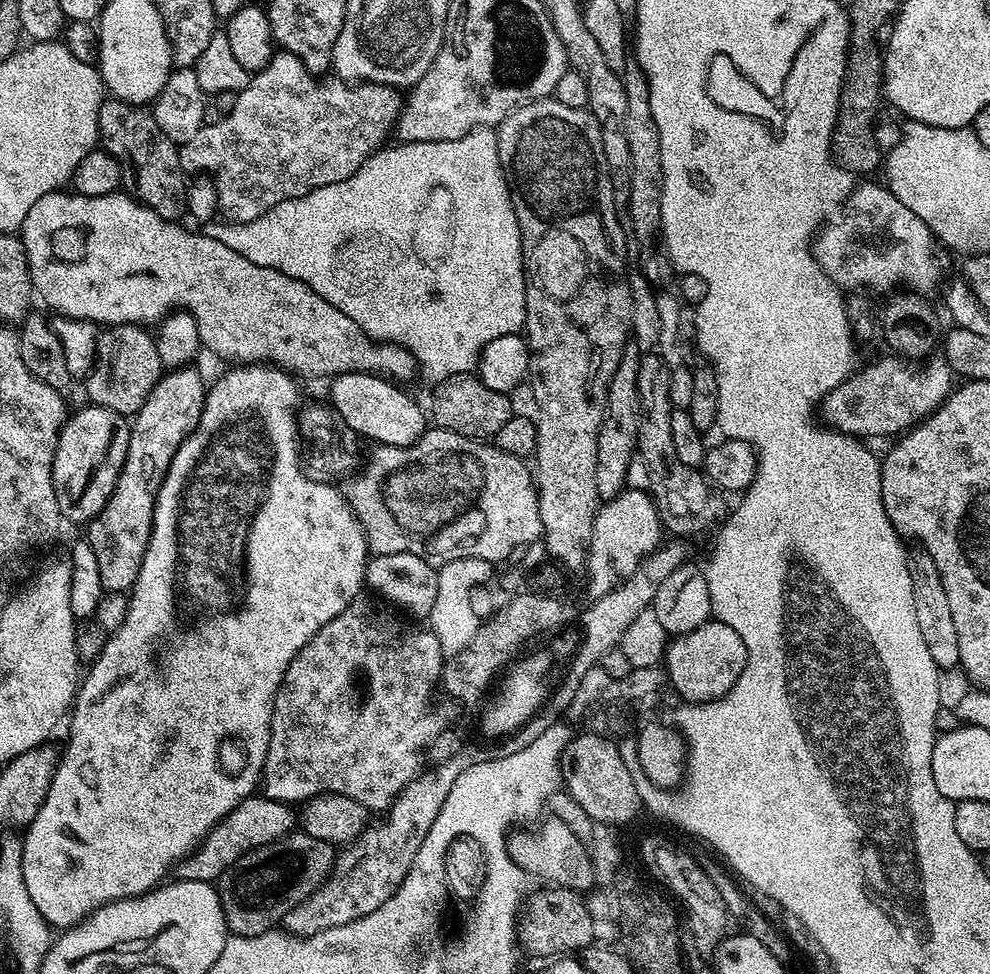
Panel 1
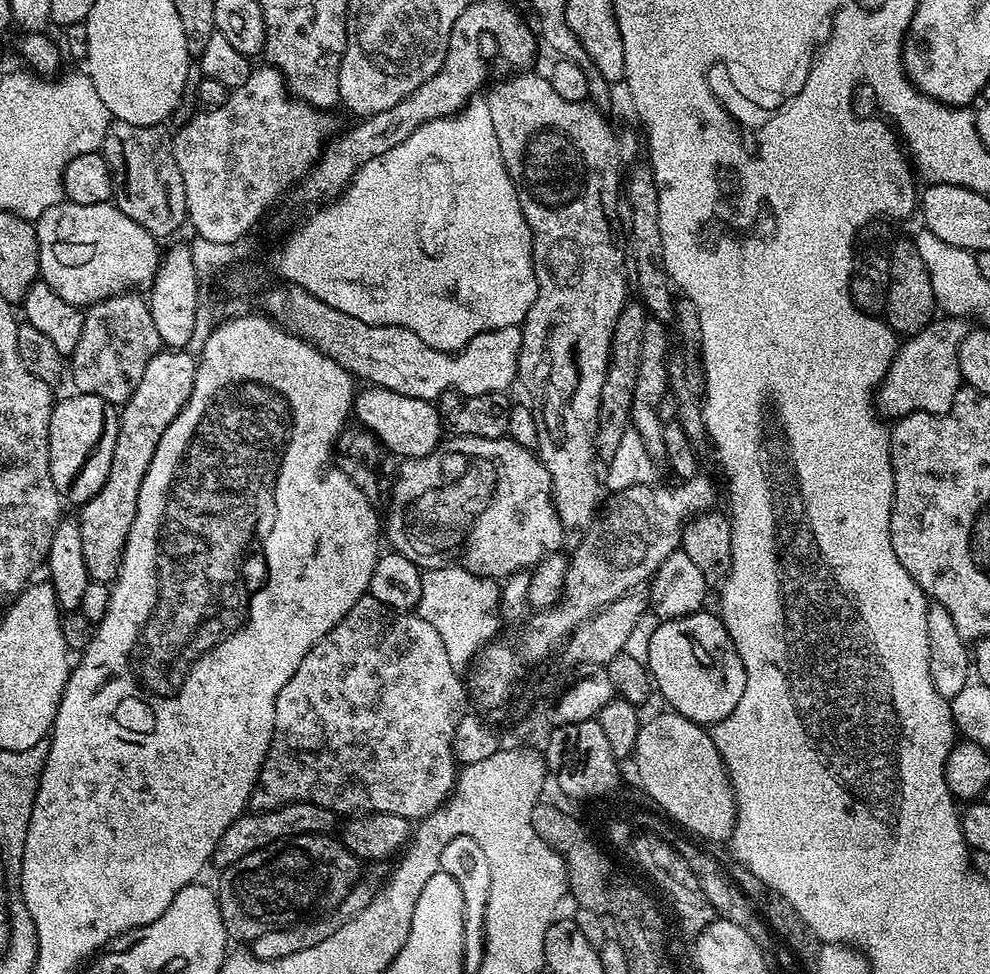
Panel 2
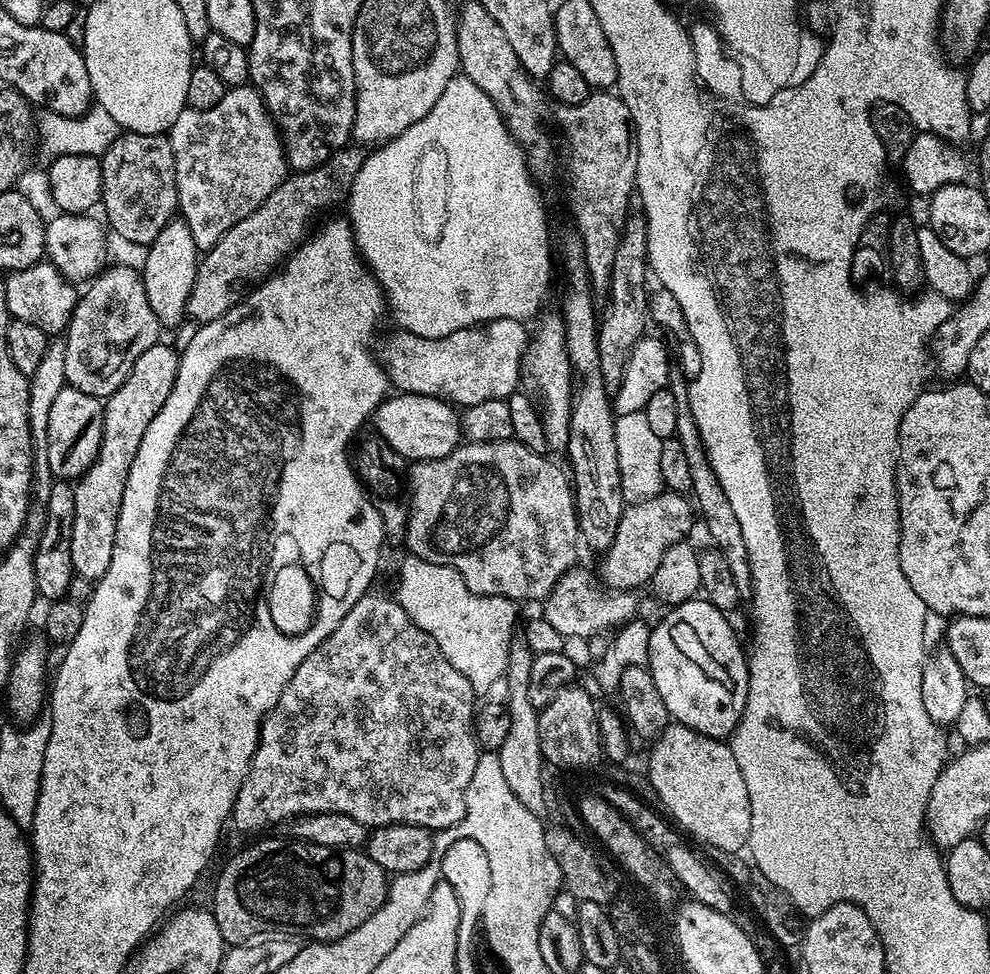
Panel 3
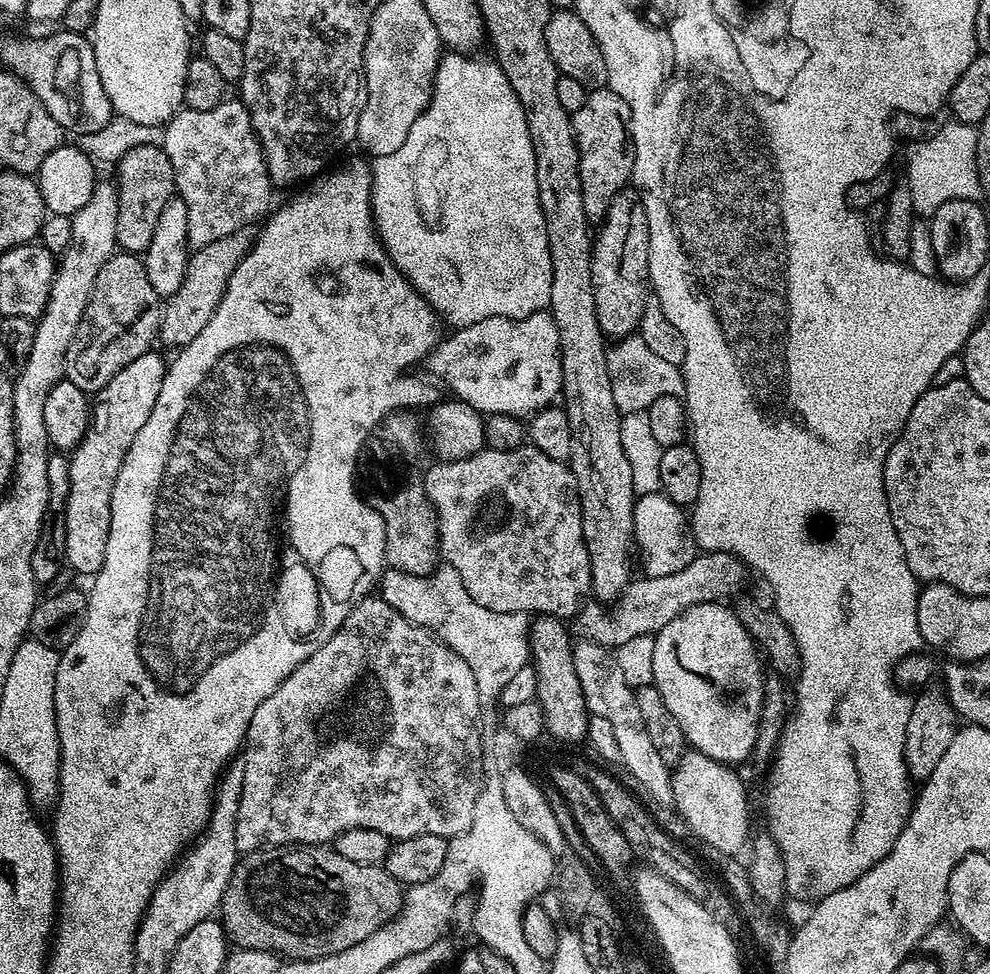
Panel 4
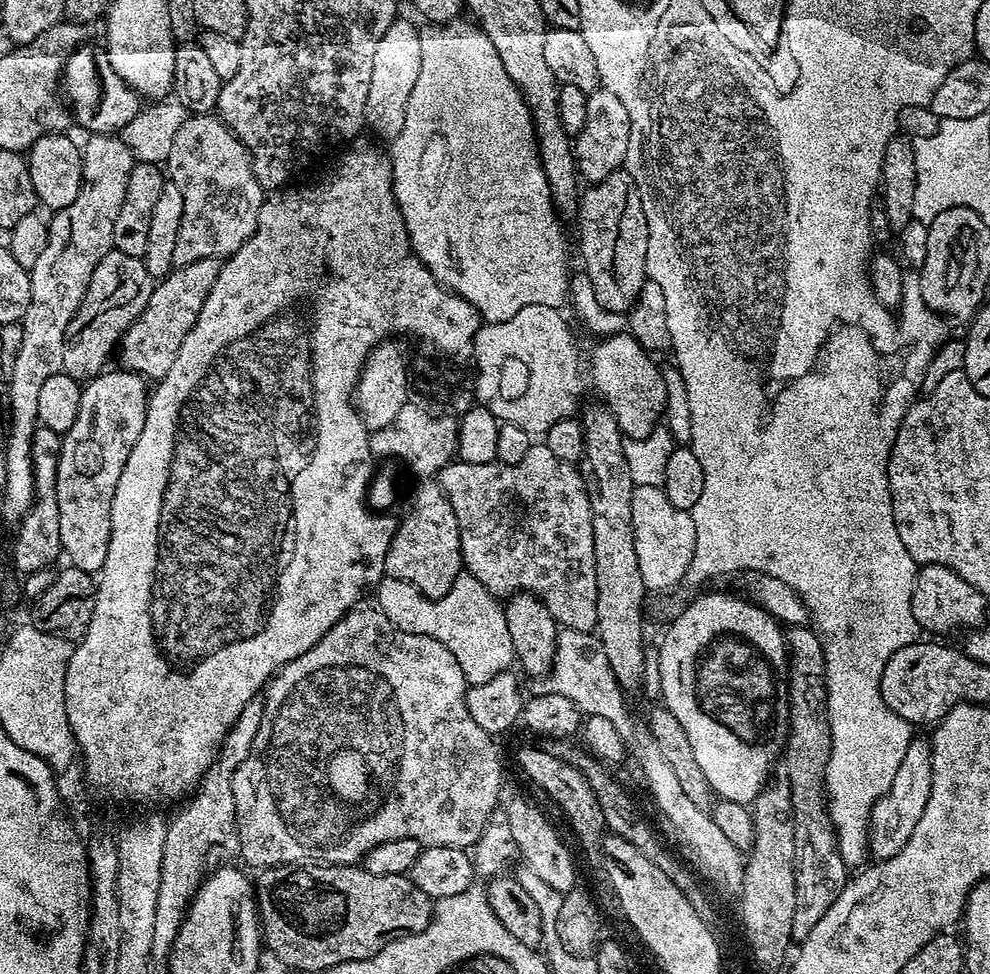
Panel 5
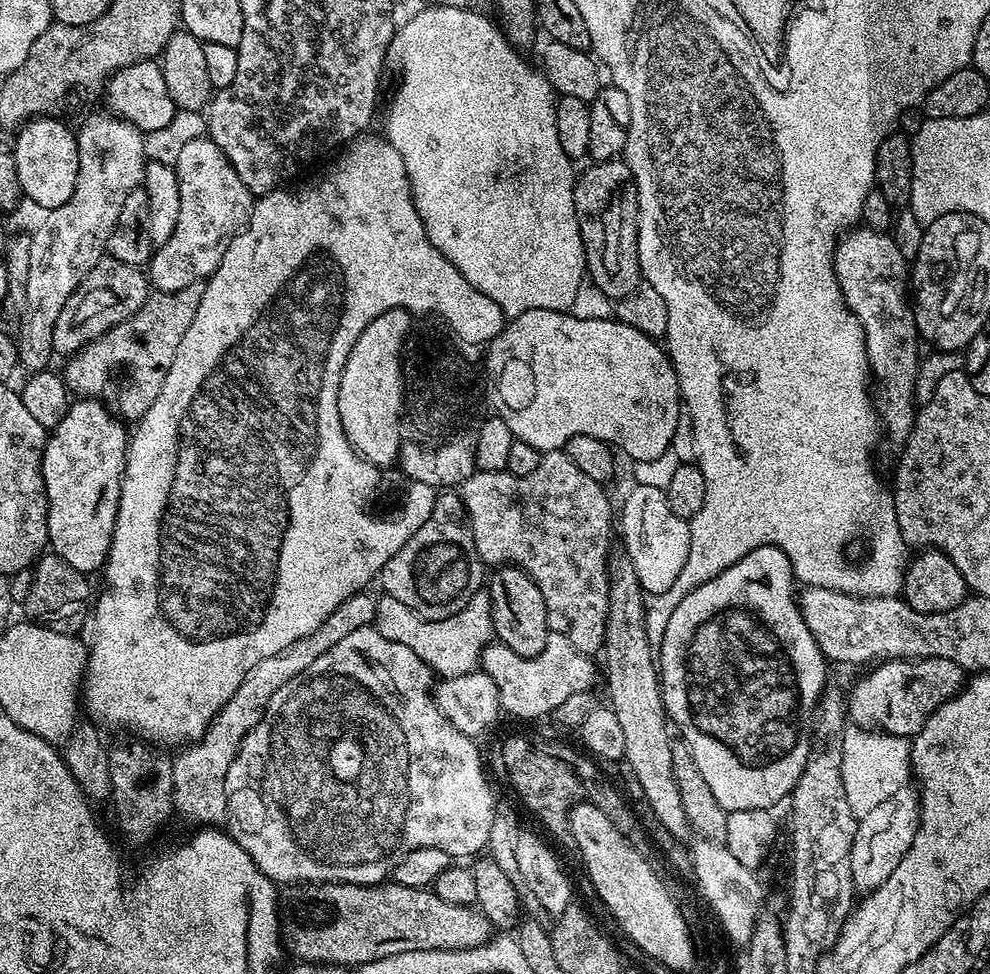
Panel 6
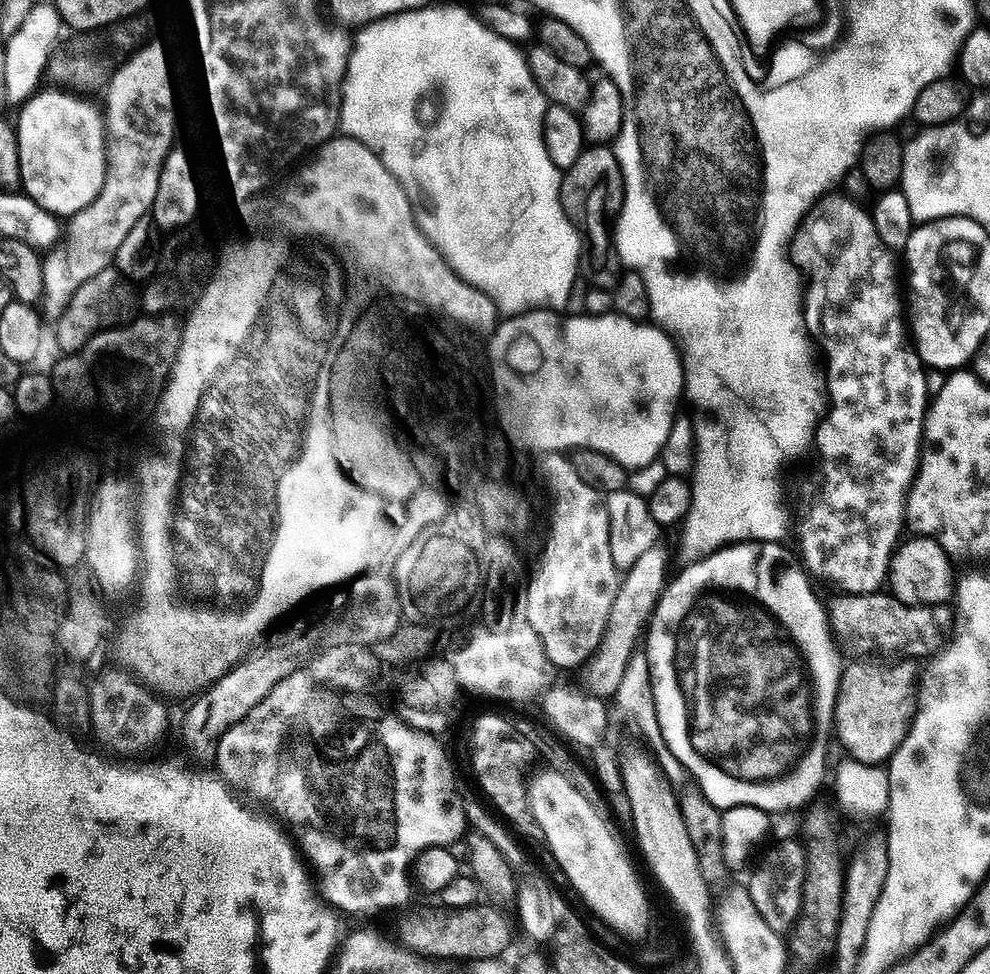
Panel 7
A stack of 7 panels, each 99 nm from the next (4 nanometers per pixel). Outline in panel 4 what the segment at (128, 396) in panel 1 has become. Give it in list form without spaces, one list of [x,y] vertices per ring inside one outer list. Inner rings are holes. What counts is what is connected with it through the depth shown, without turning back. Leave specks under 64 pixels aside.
[[[117,251],[98,270],[82,322],[74,334],[74,342],[70,342],[70,350],[66,350],[67,380],[83,392],[101,392],[118,370],[153,347],[152,339],[157,339],[161,315],[162,299],[150,286],[143,259],[130,252]]]

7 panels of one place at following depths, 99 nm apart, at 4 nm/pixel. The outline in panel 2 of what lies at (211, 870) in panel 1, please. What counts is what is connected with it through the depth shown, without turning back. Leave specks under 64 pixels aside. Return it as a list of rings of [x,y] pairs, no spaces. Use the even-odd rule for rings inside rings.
[[[297,800],[293,804],[281,804],[280,807],[272,808],[268,812],[245,811],[243,816],[230,822],[230,826],[226,826],[226,834],[222,834],[211,863],[217,864],[217,869],[223,870],[246,858],[246,854],[254,854],[254,850],[262,850],[262,846],[270,846],[279,840],[288,840],[291,836],[322,836],[331,833],[336,820],[337,813],[326,806]]]

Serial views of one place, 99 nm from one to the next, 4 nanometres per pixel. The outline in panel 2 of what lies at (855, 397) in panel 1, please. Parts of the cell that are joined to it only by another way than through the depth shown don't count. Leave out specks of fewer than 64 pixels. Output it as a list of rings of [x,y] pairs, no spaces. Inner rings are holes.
[[[941,315],[933,318],[918,334],[907,337],[897,347],[892,365],[874,393],[877,413],[884,418],[899,418],[915,412],[946,414],[962,387],[958,346],[962,346],[962,338],[966,338],[968,331],[970,324],[965,317]]]

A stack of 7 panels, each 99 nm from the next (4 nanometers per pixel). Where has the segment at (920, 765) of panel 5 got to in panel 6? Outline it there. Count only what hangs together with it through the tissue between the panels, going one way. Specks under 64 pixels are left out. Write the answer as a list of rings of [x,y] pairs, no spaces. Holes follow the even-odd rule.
[[[911,783],[902,784],[886,802],[878,802],[874,810],[859,817],[857,833],[854,834],[853,846],[850,849],[850,867],[853,875],[853,886],[860,894],[873,892],[894,870],[898,862],[906,858],[920,825],[920,794]]]

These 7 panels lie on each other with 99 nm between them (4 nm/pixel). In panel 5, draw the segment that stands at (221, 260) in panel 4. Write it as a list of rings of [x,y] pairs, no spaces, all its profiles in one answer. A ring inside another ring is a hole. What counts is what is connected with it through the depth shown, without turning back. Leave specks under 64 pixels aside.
[[[217,257],[202,258],[177,267],[153,287],[146,310],[124,333],[119,345],[119,367],[125,372],[136,372],[152,382],[159,382],[174,366],[182,342],[196,325],[202,306],[220,274],[222,264]]]

